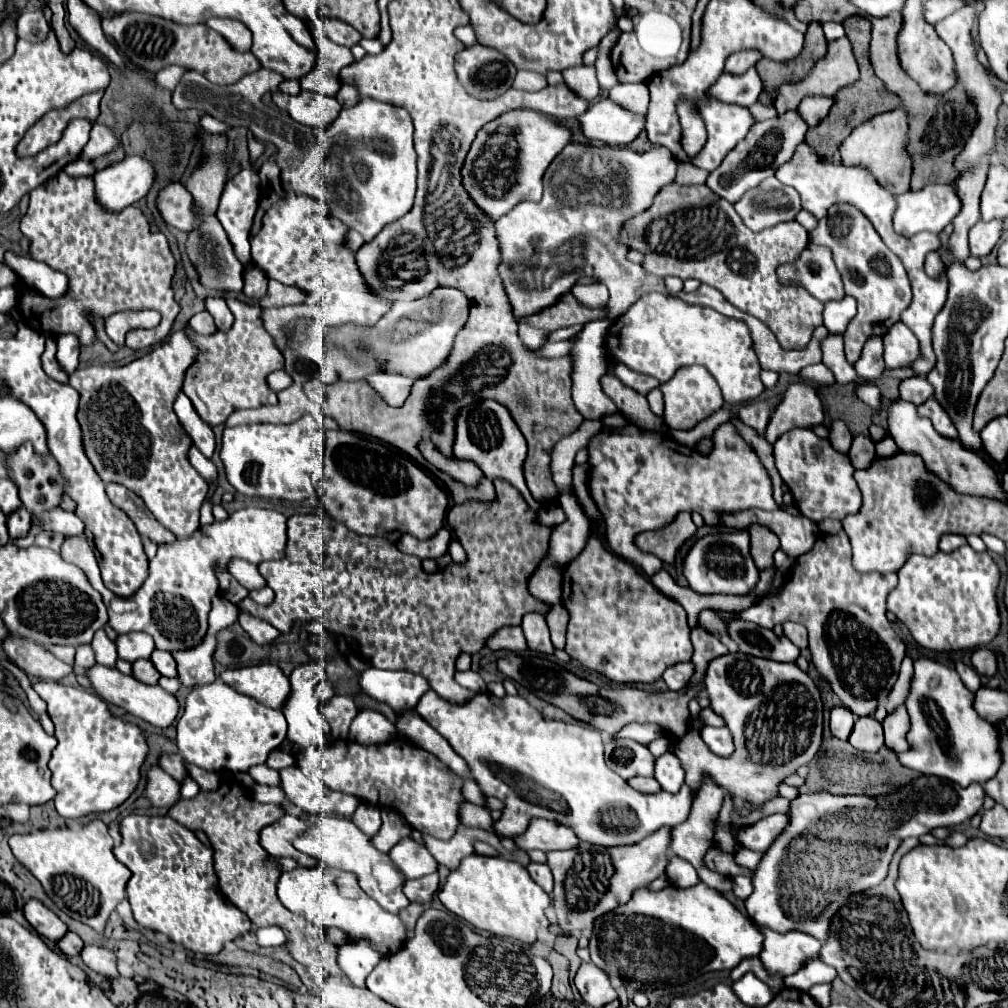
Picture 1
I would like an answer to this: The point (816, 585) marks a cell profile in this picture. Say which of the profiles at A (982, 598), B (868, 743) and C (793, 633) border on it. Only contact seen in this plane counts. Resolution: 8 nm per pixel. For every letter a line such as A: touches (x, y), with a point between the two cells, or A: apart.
A: touches (890, 592)
B: touches (865, 715)
C: touches (804, 626)

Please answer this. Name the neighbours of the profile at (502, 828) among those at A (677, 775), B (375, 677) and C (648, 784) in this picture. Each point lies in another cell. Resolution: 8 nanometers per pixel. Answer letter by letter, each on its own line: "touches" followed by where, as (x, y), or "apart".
A: touches (672, 792)
B: touches (420, 699)
C: touches (640, 791)

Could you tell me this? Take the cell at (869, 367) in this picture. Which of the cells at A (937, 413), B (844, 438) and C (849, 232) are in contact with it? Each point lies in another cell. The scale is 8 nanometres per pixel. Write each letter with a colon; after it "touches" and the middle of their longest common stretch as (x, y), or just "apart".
A: apart
B: apart
C: touches (864, 345)

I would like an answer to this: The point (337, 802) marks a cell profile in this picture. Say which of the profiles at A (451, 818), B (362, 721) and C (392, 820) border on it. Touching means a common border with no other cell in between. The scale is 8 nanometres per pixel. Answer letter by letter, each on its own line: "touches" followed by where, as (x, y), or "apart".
A: touches (341, 791)
B: apart
C: apart

